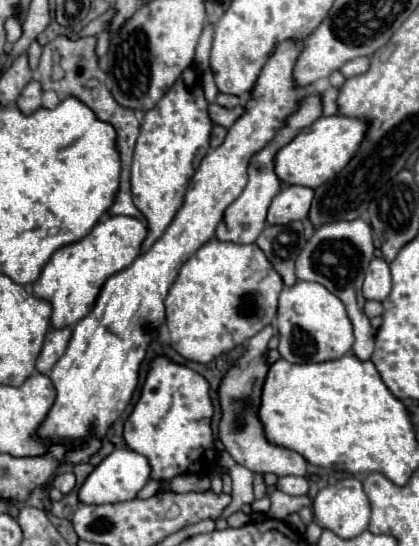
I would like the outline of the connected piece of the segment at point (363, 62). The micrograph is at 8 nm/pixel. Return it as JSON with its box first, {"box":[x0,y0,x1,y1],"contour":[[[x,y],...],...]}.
{"box":[340,57,368,77],"contour":[[[358,57],[358,59],[348,61],[348,63],[340,69],[340,73],[342,73],[344,77],[354,77],[354,75],[364,73],[366,69],[368,69],[368,57]]]}

